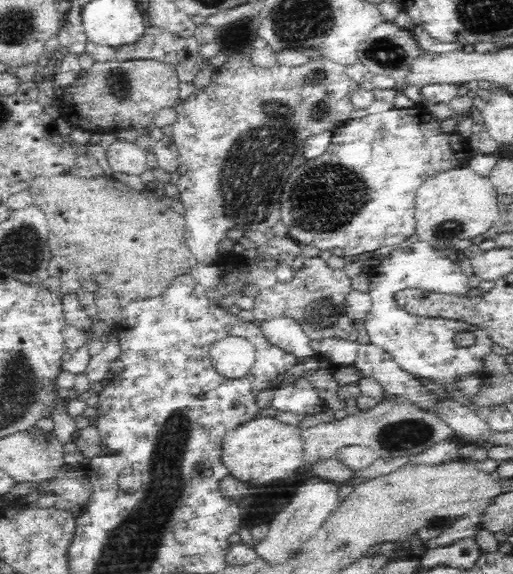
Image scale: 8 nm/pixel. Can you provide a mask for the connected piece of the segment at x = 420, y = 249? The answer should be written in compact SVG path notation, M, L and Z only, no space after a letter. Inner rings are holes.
M418 241L410 248L396 249L387 257L378 258L378 264L374 264L369 270L369 291L367 292L372 300L371 310L363 319L369 334L369 342L375 344L389 353L399 364L399 367L417 379L426 378L435 383L455 386L462 375L488 375L482 366L482 356L494 352L494 344L488 332L476 327L469 322L458 321L448 318L420 317L406 313L396 301L400 291L406 289L422 289L424 291L446 293L449 295L465 296L470 290L468 277L460 269L459 262L452 261L444 256L442 250L434 250L431 243ZM459 332L472 332L476 341L471 346L458 346L454 343L454 336Z

